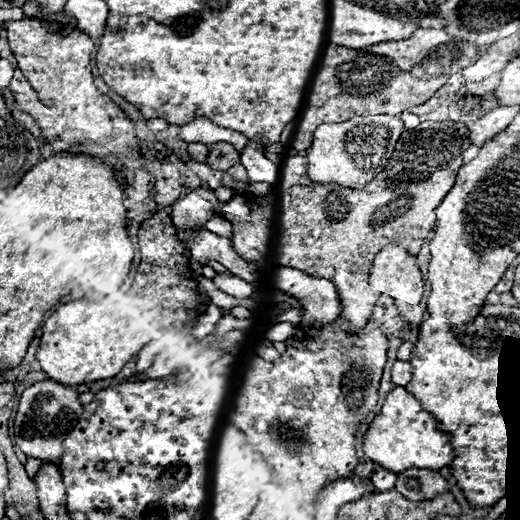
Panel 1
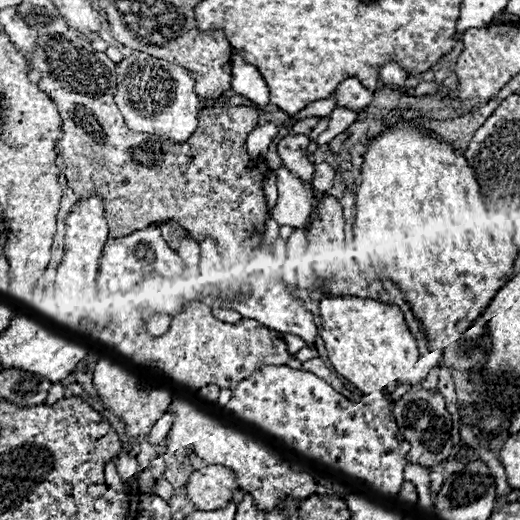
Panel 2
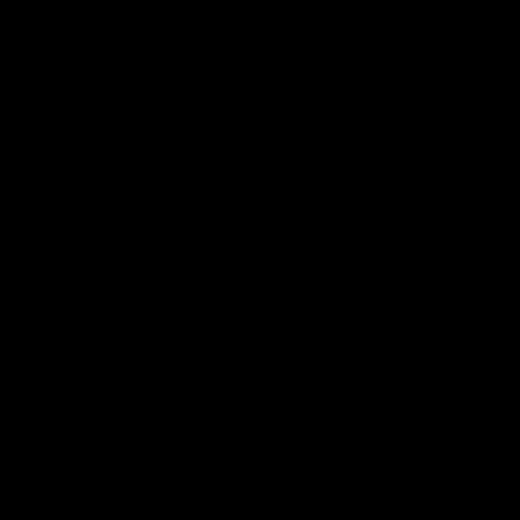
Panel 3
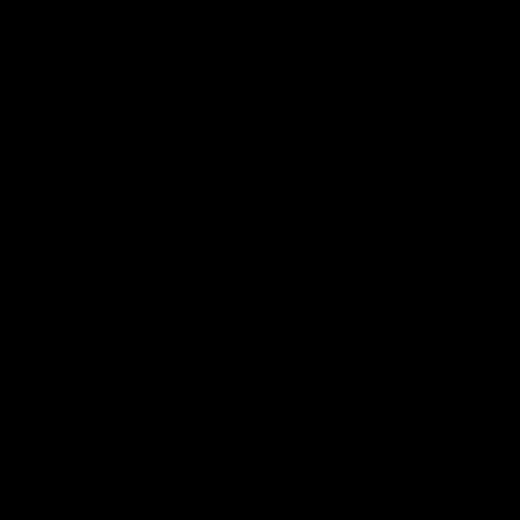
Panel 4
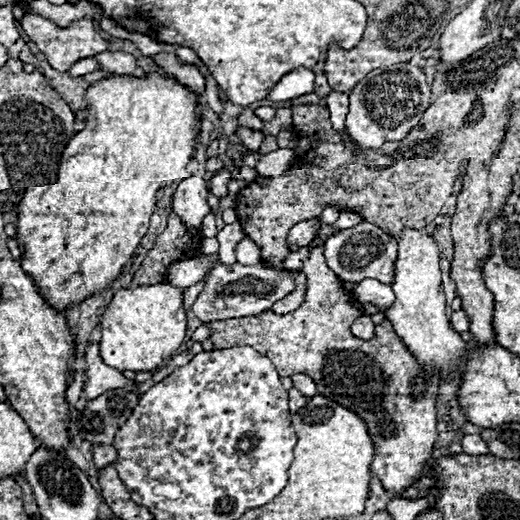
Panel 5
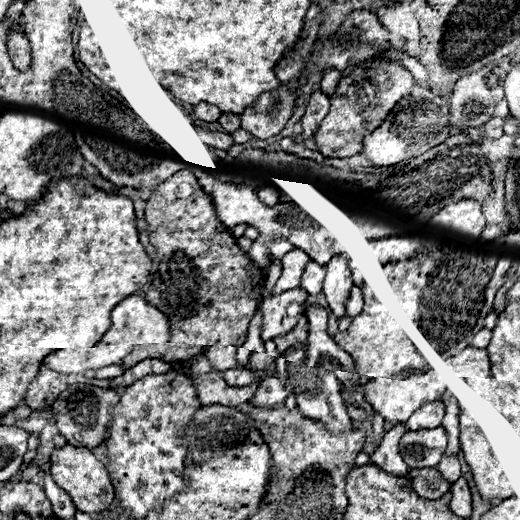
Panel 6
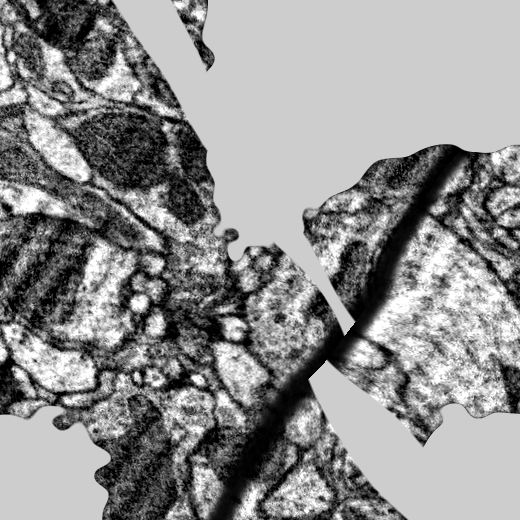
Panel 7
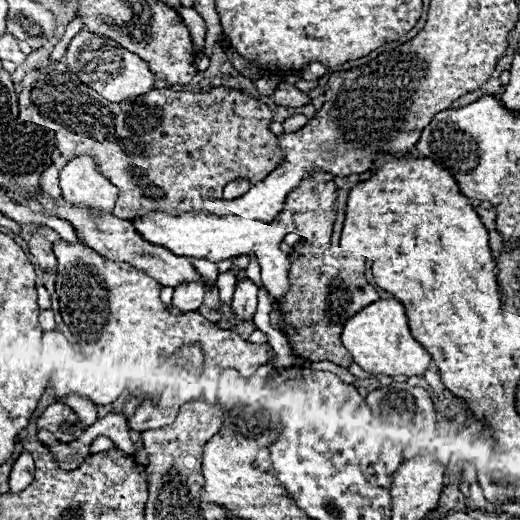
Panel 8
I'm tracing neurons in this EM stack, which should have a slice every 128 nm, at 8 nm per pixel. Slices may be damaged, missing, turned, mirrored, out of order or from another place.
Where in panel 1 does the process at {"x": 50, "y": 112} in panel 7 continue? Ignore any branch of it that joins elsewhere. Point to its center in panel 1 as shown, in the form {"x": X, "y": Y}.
{"x": 497, "y": 119}

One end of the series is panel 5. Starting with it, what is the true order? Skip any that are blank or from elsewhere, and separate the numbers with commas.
5, 2, 1, 8, 6, 7

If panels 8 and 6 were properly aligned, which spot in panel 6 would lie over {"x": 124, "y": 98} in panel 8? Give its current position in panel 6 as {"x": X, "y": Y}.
{"x": 383, "y": 173}

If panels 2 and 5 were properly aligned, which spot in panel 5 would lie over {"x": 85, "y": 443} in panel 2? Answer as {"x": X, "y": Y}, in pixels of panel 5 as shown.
{"x": 435, "y": 482}

